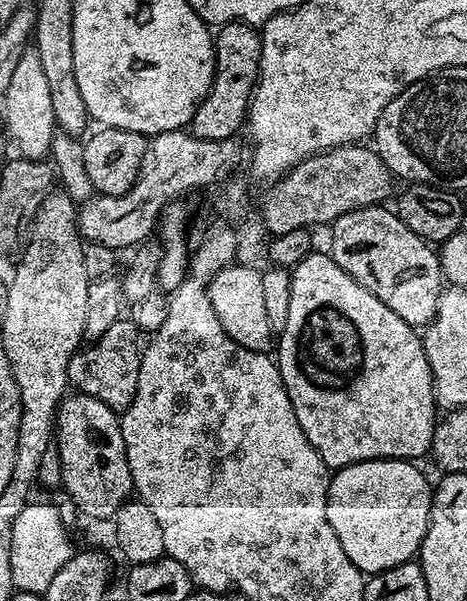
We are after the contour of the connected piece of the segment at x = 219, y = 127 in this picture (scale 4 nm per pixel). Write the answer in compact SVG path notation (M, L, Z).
M229 22L227 26L217 27L214 34L214 79L206 99L199 104L192 116L188 130L195 138L204 140L224 140L233 138L243 129L246 120L246 111L250 108L250 95L254 92L254 85L258 83L258 69L260 68L260 52L262 39L259 31L243 22Z

